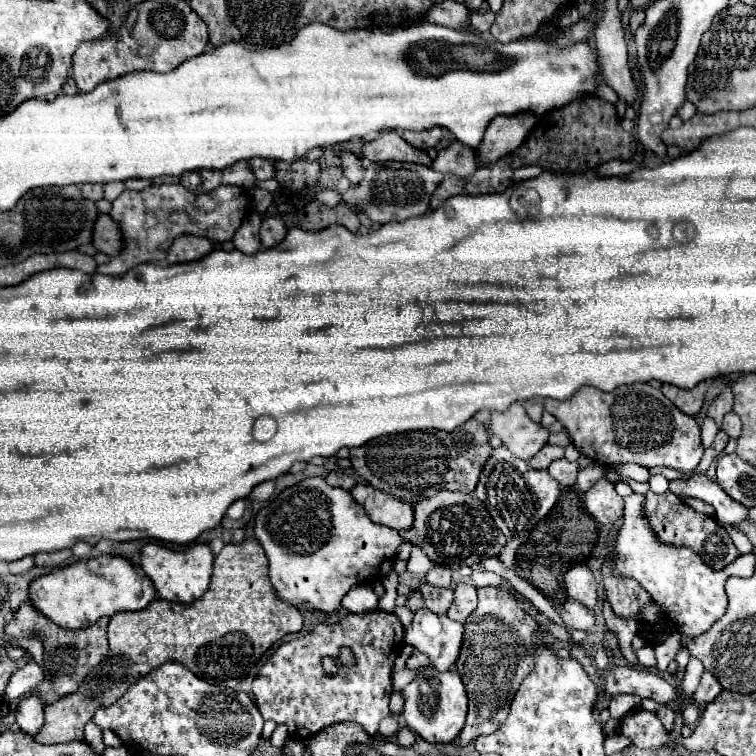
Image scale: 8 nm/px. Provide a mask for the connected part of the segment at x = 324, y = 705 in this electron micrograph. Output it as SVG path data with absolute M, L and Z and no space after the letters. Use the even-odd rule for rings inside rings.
M372 610L366 614L346 614L346 618L332 626L318 624L308 632L308 636L280 644L260 668L252 684L254 702L262 718L284 724L290 734L288 738L300 742L340 722L356 722L366 730L366 734L376 736L378 724L390 716L392 668L402 650L403 636L404 626L396 614ZM331 646L336 646L334 652L331 652ZM340 648L352 650L356 658L354 666L346 668L340 664L336 674L326 674L322 670L322 658L334 656L336 663L338 659L335 656L340 654Z

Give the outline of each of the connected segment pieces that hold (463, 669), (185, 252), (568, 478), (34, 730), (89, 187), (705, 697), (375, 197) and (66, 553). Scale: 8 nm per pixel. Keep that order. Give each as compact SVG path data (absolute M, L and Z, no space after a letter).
M506 582L504 588L478 588L478 608L468 616L464 624L464 644L456 670L468 692L468 718L458 734L456 744L466 746L482 734L492 734L508 716L512 696L516 694L520 680L534 668L530 656L530 644L542 640L550 646L556 638L530 618L510 594L512 586Z
M178 236L168 250L168 262L180 264L180 262L192 262L200 260L212 250L212 242L204 236Z
M560 458L548 466L548 472L556 482L560 482L560 486L574 486L576 474L578 474L578 464Z
M36 696L24 698L18 704L16 710L16 724L22 728L22 732L36 736L44 724L44 706Z
M84 184L82 194L84 194L84 198L88 198L92 202L102 200L104 198L104 184Z
M704 672L702 678L700 678L700 684L698 684L698 688L696 688L694 696L692 696L692 700L694 700L696 706L706 706L706 704L712 702L720 692L722 692L720 682L718 682L710 672Z
M380 162L380 164L368 164L366 176L360 186L348 188L344 192L344 202L356 208L358 204L364 206L364 214L376 222L376 224L386 224L386 222L402 222L408 220L410 216L420 216L426 214L430 206L430 196L440 184L442 174L422 166L422 164L408 164L408 162Z
M60 550L60 552L52 552L52 554L36 554L34 556L34 562L36 566L48 566L48 568L56 568L56 566L62 566L64 562L68 562L72 558L72 550Z

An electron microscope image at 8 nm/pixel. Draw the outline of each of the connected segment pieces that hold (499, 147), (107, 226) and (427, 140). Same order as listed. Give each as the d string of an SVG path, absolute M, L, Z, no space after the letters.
M516 114L516 116L498 116L494 118L484 134L484 140L476 148L478 164L492 164L500 156L516 150L528 132L532 130L536 116L532 114Z
M102 214L94 226L94 240L92 244L108 254L108 256L116 256L120 254L122 250L122 232L120 232L120 226L108 216L108 214Z
M430 128L424 132L402 132L402 138L418 150L428 150L428 148L438 146L438 142L442 140L442 130Z

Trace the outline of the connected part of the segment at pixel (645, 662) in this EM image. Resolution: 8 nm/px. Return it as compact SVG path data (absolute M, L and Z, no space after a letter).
M644 646L636 652L638 656L638 662L644 666L644 668L654 668L656 666L656 656L654 656L654 648L652 646Z

